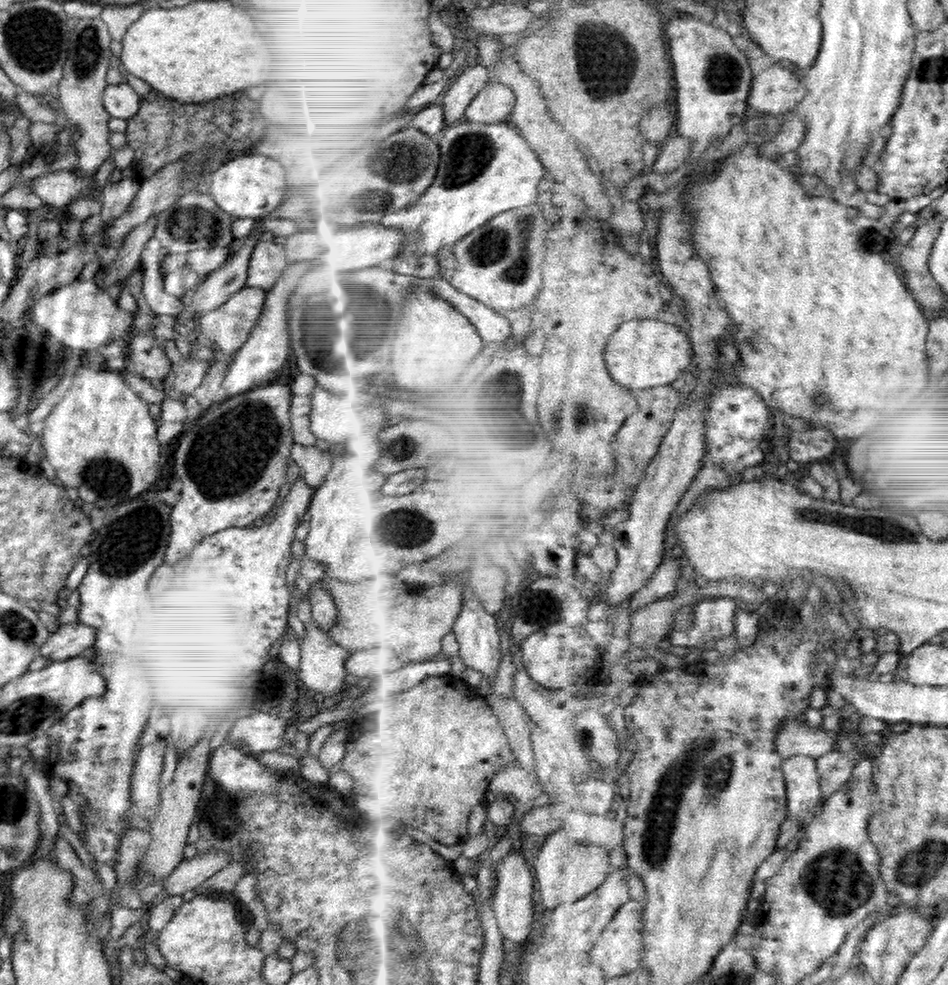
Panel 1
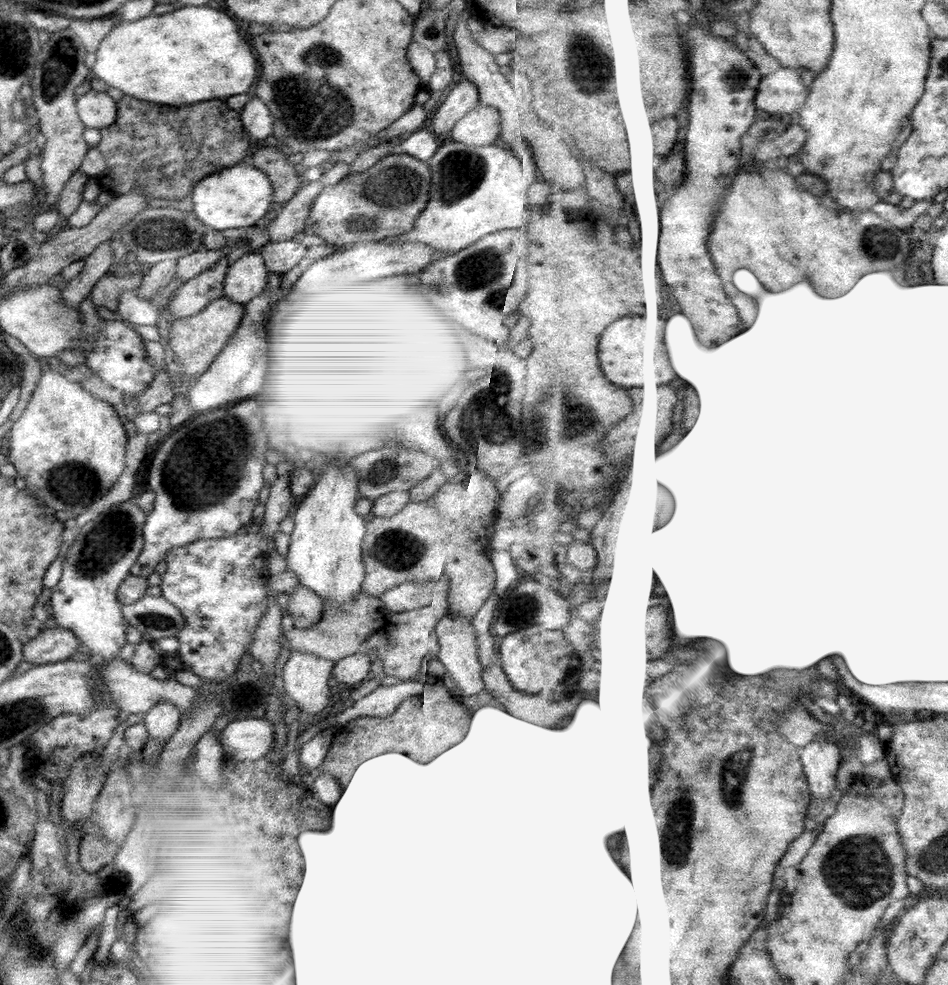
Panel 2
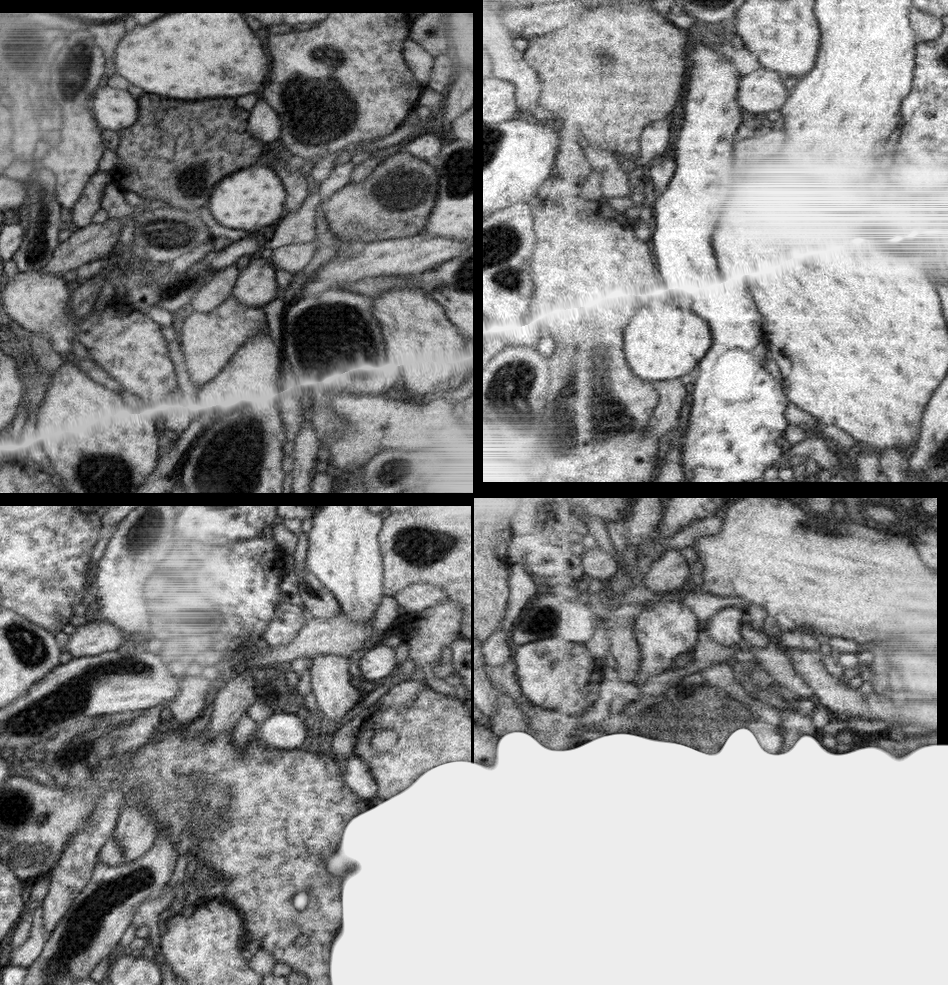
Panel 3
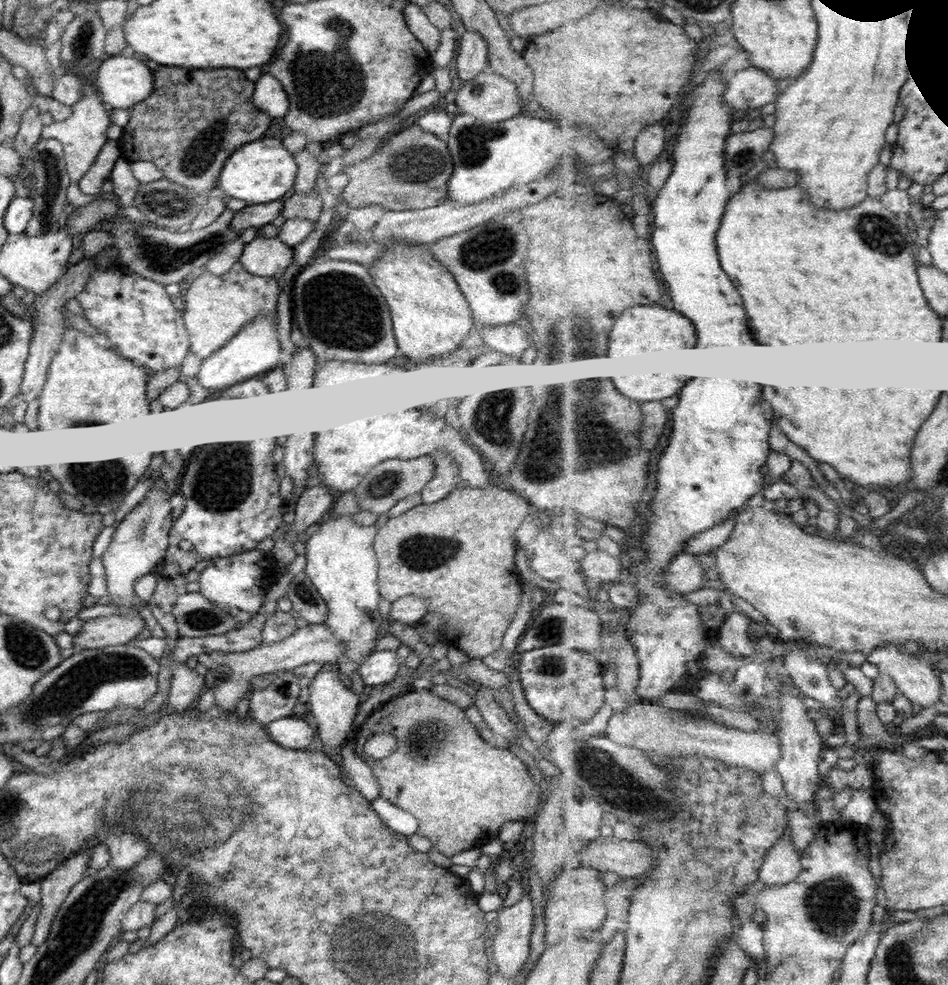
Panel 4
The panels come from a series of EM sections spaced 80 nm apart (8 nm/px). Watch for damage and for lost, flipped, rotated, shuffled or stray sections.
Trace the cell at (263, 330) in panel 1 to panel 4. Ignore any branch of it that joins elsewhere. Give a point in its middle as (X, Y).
(255, 348)

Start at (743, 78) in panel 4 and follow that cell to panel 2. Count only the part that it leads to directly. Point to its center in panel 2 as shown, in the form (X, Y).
(783, 92)

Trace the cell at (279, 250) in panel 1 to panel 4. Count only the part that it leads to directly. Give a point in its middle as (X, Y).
(270, 257)

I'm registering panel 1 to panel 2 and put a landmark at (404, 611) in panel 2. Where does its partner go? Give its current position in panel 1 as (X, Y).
(418, 589)

